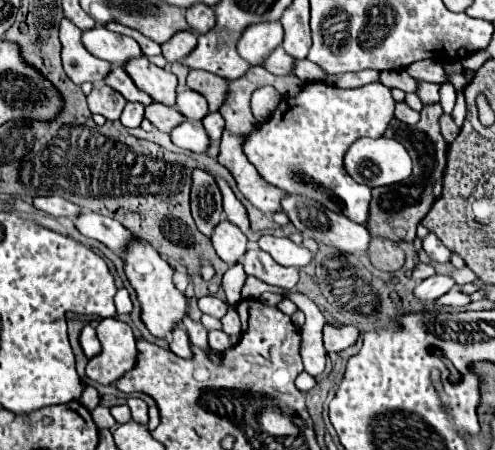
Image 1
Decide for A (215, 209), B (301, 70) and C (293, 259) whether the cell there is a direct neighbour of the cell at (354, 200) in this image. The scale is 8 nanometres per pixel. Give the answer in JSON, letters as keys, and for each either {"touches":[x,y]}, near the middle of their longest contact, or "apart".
{"A":"apart","B":{"touches":[314,80]},"C":"apart"}

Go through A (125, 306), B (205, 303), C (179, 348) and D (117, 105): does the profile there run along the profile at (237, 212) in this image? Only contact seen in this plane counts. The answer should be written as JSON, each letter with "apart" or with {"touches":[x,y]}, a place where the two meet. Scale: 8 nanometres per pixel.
{"A":"apart","B":"apart","C":"apart","D":"apart"}

